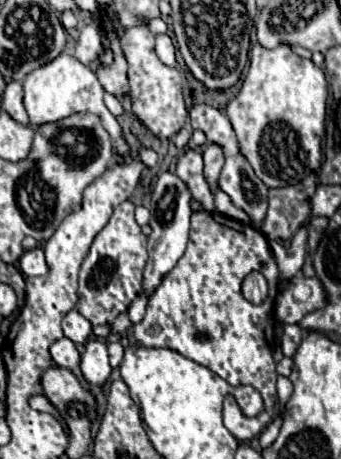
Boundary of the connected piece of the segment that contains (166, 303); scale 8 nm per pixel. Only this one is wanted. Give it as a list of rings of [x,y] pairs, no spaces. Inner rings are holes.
[[[195,211],[191,215],[185,255],[149,299],[143,321],[133,325],[139,345],[179,351],[217,373],[229,385],[257,387],[265,401],[265,409],[257,417],[245,417],[231,395],[223,403],[223,423],[241,443],[257,437],[275,417],[277,409],[277,373],[273,361],[275,319],[271,319],[279,283],[277,275],[269,241],[259,229],[217,211]],[[251,271],[263,273],[269,283],[269,297],[261,305],[249,303],[241,293],[241,283]]]

